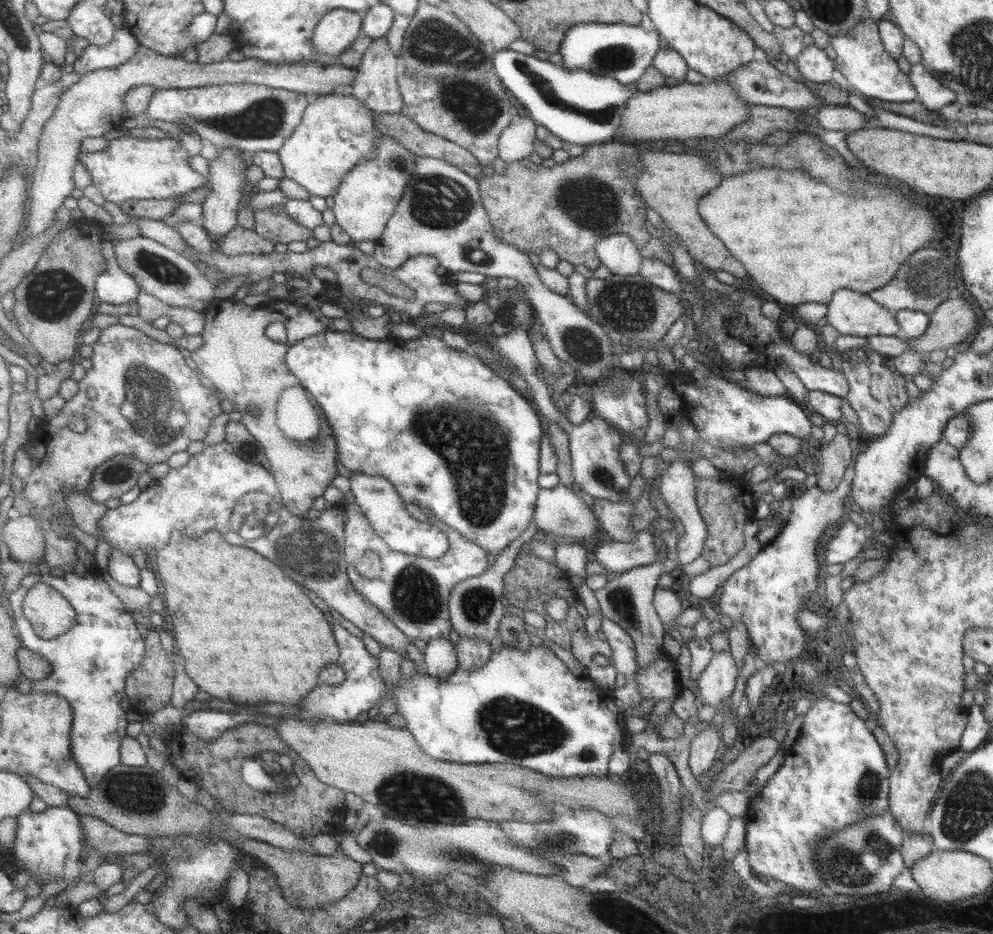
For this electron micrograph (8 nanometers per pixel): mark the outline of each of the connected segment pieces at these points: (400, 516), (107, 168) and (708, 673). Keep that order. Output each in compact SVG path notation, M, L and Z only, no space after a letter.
M352 473L352 492L361 509L365 511L366 518L373 524L377 534L387 544L399 553L414 557L441 559L450 549L450 540L445 531L433 525L433 522L421 522L406 508L406 502L399 494L398 487L383 476L372 476L366 473Z
M123 135L111 140L107 148L83 152L79 156L91 171L94 186L107 201L122 206L127 200L167 199L206 186L209 178L189 166L189 152L179 138L145 138Z
M729 650L714 652L703 672L694 680L703 702L717 709L719 701L728 700L734 689L737 672Z

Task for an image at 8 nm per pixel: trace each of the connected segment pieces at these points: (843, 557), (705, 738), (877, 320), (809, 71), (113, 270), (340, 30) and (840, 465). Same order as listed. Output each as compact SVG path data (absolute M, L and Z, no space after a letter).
M844 518L838 528L821 554L822 565L843 564L851 560L858 556L863 543L870 540L868 528L859 528L849 518Z
M705 725L689 740L688 766L694 777L701 780L703 772L714 764L719 742L721 737L712 725Z
M837 289L826 305L826 322L839 334L865 337L900 335L894 312L883 308L866 293Z
M814 44L806 46L793 62L803 78L811 82L831 81L831 74L835 68L834 62Z
M110 238L105 241L105 249L109 267L97 278L98 302L108 303L112 306L136 300L142 288L128 272L119 266L114 244Z
M335 9L327 13L315 27L313 44L320 56L338 58L351 48L363 34L362 13L347 9Z
M850 433L837 434L830 442L823 443L818 450L819 466L816 469L816 486L827 492L839 485L851 460Z

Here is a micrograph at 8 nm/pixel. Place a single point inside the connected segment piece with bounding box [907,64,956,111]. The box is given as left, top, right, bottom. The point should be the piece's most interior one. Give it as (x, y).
(932, 94)

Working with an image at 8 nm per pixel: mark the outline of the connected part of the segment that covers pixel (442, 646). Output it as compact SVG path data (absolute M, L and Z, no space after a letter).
M450 637L431 639L426 643L424 654L425 670L428 675L446 679L460 667L457 645Z

